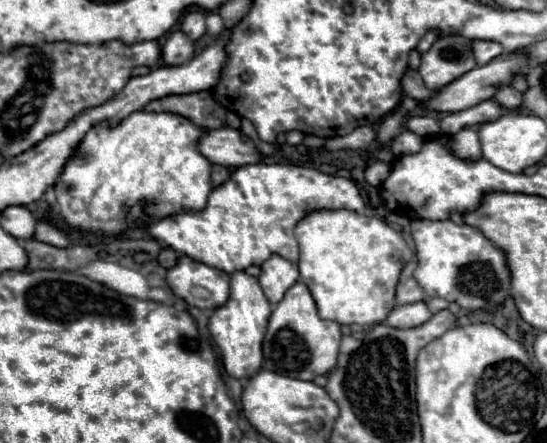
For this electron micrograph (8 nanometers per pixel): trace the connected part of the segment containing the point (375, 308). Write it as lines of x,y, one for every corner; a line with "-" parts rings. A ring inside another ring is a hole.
338,209
338,211
312,211
304,219
298,221
294,229
296,241
300,245
300,281
308,285
318,315
328,321
336,321
340,325
382,325
386,321
386,315
398,305
394,299
394,291
398,285
398,275
402,267
412,259
412,249
406,245
404,237
392,229
384,219
380,217
364,217
354,211

